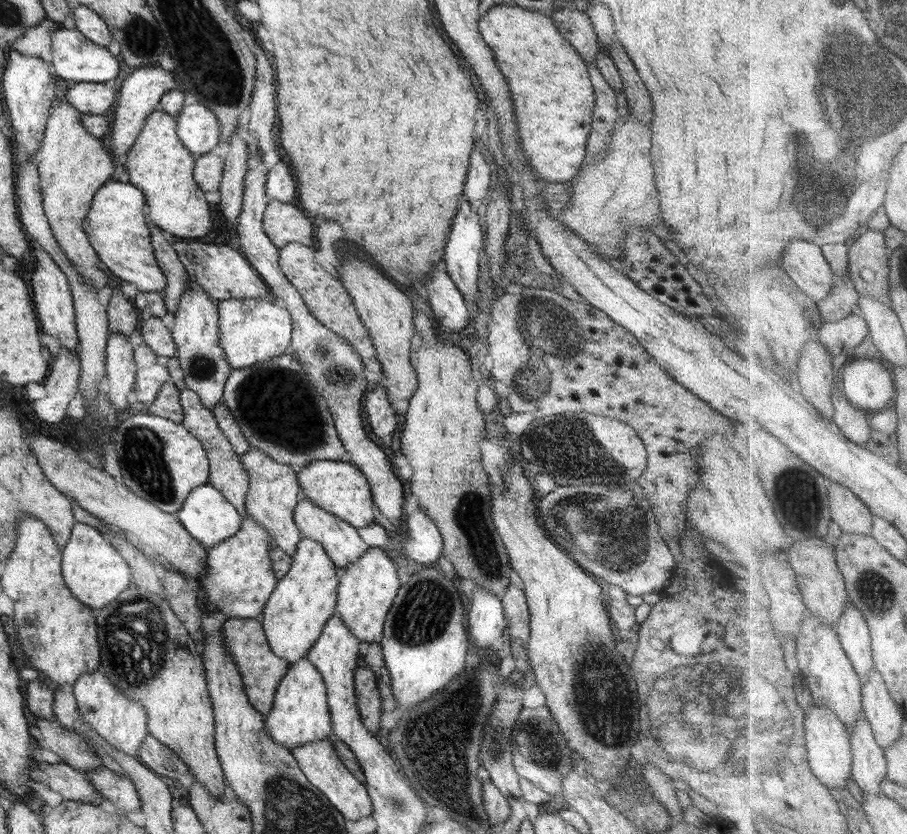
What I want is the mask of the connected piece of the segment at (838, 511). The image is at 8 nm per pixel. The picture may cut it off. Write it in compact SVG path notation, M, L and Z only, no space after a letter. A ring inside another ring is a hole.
M834 481L830 497L834 521L841 526L843 532L874 534L876 515L852 488Z

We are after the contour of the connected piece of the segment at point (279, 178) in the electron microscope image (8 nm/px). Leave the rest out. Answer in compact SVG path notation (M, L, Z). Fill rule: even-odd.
M281 159L276 164L270 163L266 175L265 192L269 200L276 199L283 204L295 203L297 199L296 179L290 166Z

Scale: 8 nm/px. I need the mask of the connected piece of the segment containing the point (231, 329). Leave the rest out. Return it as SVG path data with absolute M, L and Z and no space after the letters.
M228 299L217 301L220 343L232 369L266 362L290 352L292 317L281 303L262 299Z

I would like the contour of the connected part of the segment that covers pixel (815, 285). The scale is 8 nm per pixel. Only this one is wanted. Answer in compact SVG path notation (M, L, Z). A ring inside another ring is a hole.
M796 240L783 254L783 268L802 290L818 302L830 297L837 283L822 246L808 240Z

